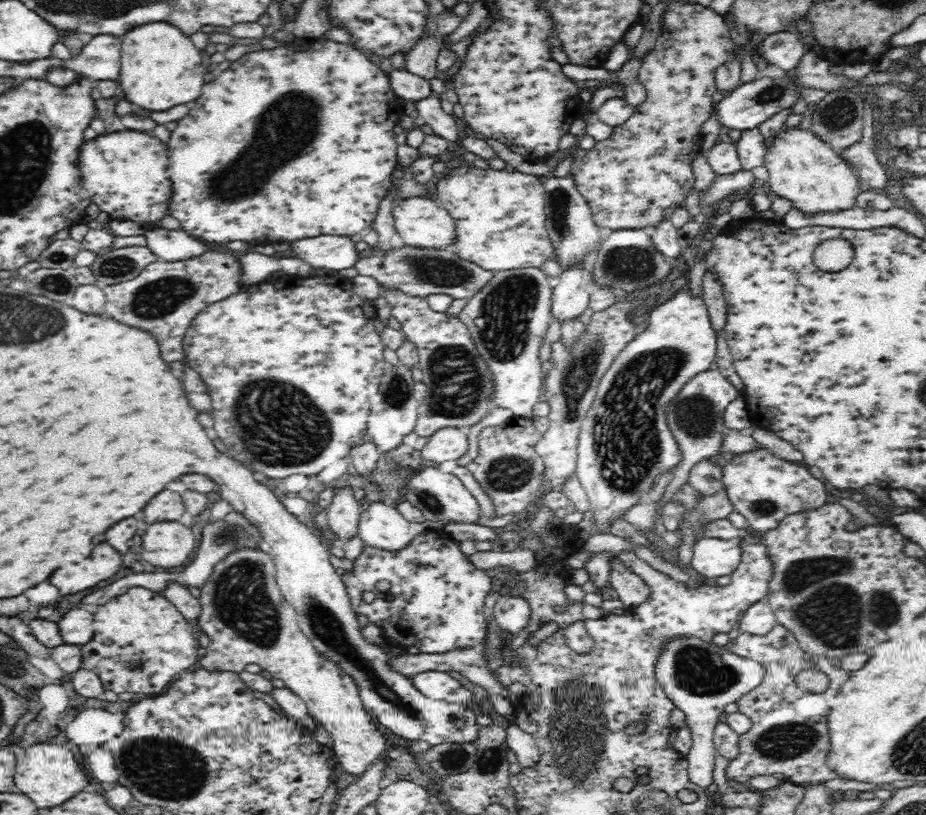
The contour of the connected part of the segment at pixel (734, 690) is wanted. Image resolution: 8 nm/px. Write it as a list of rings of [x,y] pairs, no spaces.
[[[676,638],[664,646],[664,652],[656,664],[656,679],[676,707],[684,711],[687,725],[692,729],[692,749],[686,755],[689,763],[689,780],[706,790],[714,783],[715,726],[720,715],[730,702],[737,702],[742,696],[762,684],[766,669],[756,659],[740,656],[726,646],[714,645],[699,638]]]

